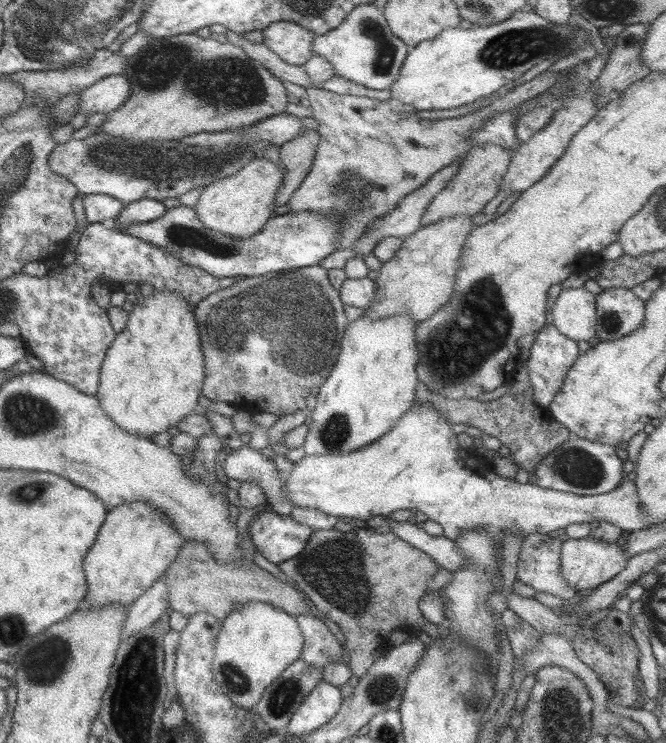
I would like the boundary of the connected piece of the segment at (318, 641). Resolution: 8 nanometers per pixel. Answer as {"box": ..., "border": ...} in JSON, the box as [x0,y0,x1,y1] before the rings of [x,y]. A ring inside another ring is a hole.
{"box":[295,614,341,669],"border":[[[310,614],[298,615],[295,621],[302,636],[303,646],[298,658],[301,662],[323,669],[329,662],[341,660],[341,644],[323,621]]]}

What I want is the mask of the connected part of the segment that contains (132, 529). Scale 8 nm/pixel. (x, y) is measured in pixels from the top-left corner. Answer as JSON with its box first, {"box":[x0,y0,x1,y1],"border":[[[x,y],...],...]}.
{"box":[83,502,184,608],"border":[[[145,502],[115,506],[106,512],[97,530],[93,545],[83,558],[85,596],[89,608],[121,604],[126,608],[157,579],[162,578],[169,563],[175,559],[184,539],[161,512]]]}

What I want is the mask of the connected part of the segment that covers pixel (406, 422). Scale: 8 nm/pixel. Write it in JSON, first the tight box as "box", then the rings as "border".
{"box":[284,403,648,562],"border":[[[429,403],[412,404],[387,433],[361,449],[339,454],[304,455],[293,464],[291,471],[284,475],[286,498],[294,508],[316,509],[329,516],[364,522],[375,516],[387,518],[391,512],[397,510],[413,509],[424,514],[427,520],[439,524],[443,529],[442,536],[448,540],[455,541],[466,531],[482,531],[494,543],[494,558],[497,562],[502,559],[502,541],[505,534],[521,537],[529,534],[547,535],[570,524],[588,524],[601,520],[628,533],[648,527],[645,525],[646,516],[640,508],[632,481],[623,482],[606,494],[592,496],[561,493],[529,483],[519,484],[514,480],[501,478],[494,472],[475,472],[471,466],[465,464],[467,449],[459,446],[455,436],[450,424],[435,407],[431,407]]]}

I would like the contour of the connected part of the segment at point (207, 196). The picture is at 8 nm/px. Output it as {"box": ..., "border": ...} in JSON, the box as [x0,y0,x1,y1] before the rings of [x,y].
{"box":[191,156,282,239],"border":[[[259,156],[251,159],[235,173],[203,187],[197,202],[191,207],[203,226],[209,230],[235,239],[253,237],[272,216],[274,196],[281,184],[282,174],[279,161],[275,163]]]}

